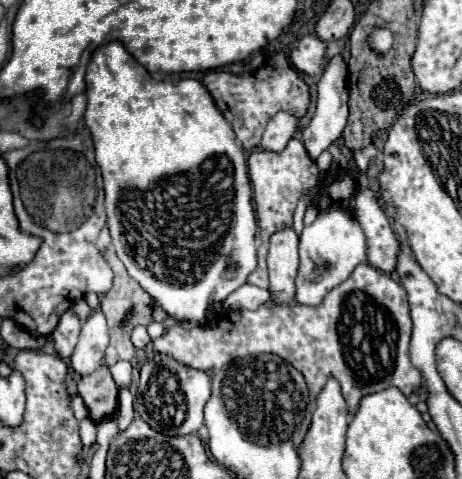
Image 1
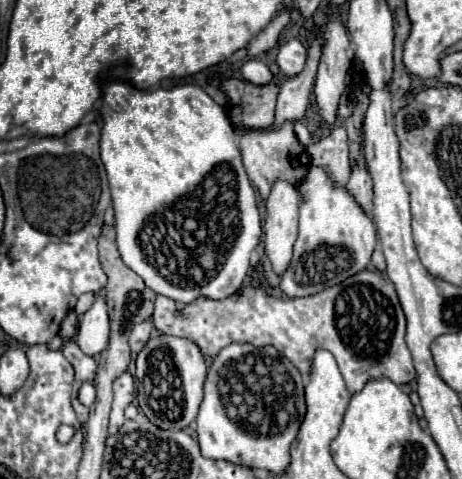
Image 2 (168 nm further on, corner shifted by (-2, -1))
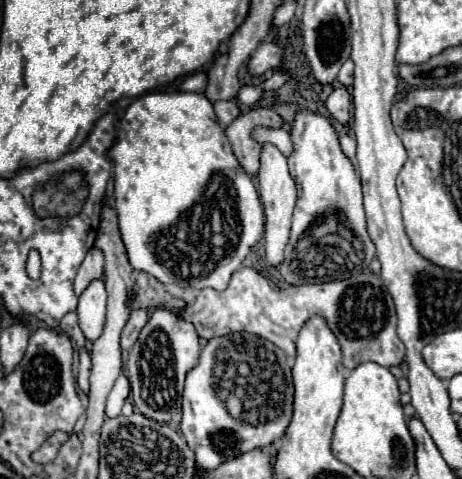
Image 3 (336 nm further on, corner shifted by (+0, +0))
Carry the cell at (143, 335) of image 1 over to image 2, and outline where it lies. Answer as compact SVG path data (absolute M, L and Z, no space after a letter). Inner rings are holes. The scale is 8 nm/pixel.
M142 322L142 324L136 324L134 326L134 330L130 334L130 348L132 348L134 354L138 354L146 346L146 342L150 340L152 328L154 328L152 322Z

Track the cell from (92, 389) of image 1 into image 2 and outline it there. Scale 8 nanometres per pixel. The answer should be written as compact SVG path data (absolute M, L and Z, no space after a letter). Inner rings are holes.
M73 340L64 346L62 353L71 362L75 370L73 382L75 397L72 398L76 399L78 389L84 382L93 383L97 363L92 357L86 356Z

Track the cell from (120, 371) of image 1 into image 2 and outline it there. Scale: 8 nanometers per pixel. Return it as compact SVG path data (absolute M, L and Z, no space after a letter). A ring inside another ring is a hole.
M128 370L114 380L114 402L112 402L112 412L110 412L108 434L116 434L120 430L120 426L126 422L124 410L134 400L134 390L136 390L134 378Z

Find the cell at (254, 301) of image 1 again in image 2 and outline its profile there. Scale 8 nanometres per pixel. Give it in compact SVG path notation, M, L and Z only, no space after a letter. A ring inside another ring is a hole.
M310 166L308 174L300 182L298 190L304 196L304 204L300 206L300 234L298 234L298 240L294 244L294 258L280 280L280 290L288 298L312 296L328 286L340 284L342 280L354 276L356 272L364 270L370 264L370 256L372 256L372 250L376 246L374 222L364 214L364 210L354 202L354 198L350 198L346 188L336 188L334 184L328 182L328 176L322 168Z

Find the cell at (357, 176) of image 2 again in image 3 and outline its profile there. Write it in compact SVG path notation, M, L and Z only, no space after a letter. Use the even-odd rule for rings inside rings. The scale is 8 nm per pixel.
M342 135L342 137L340 137L340 145L342 145L344 155L350 157L352 161L356 161L356 159L354 159L354 157L356 157L356 141L354 141L354 137L350 137L350 135Z

